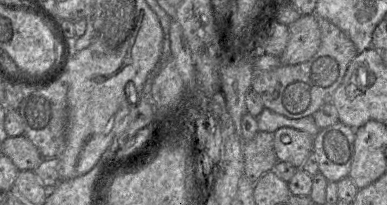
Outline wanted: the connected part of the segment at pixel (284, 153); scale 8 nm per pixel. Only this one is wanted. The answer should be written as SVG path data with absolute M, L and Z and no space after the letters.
M282 127L273 133L273 148L278 161L301 168L313 151L314 136L301 130Z

